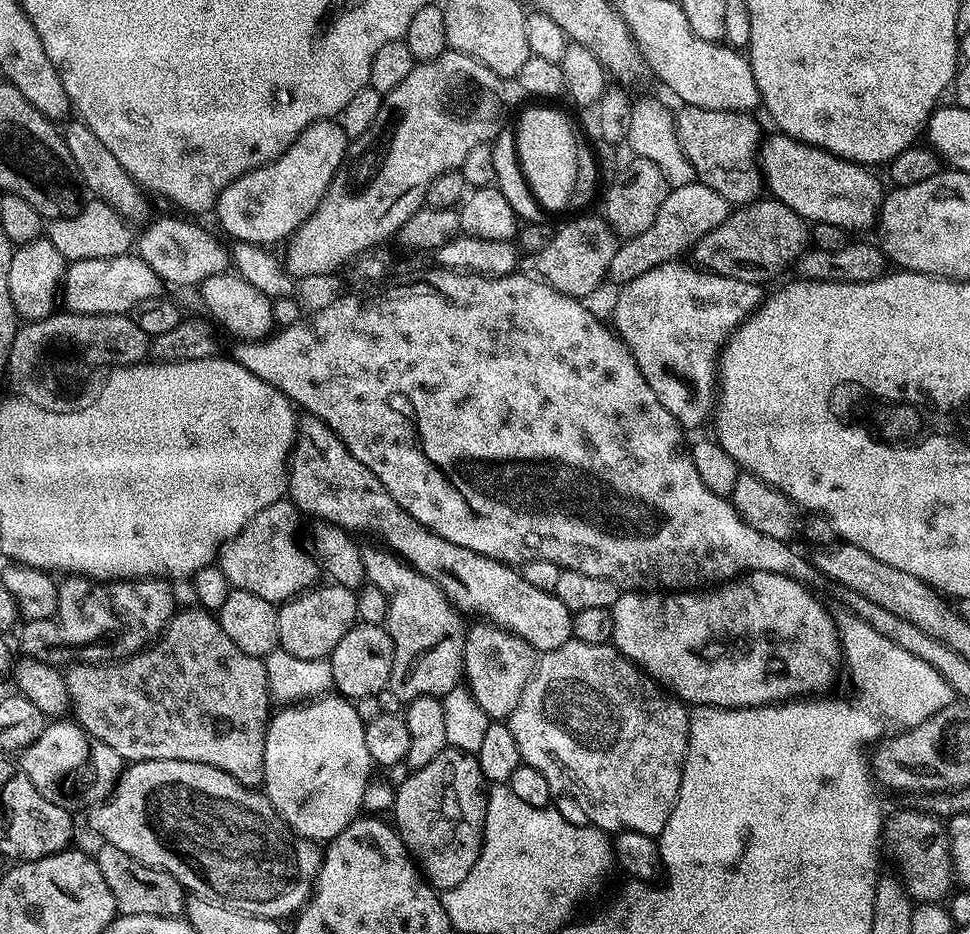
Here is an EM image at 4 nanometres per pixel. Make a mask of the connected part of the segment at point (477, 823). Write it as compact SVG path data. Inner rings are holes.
M445 748L434 762L415 769L396 788L394 827L424 879L437 890L458 886L474 870L484 844L486 781L475 755L460 748Z

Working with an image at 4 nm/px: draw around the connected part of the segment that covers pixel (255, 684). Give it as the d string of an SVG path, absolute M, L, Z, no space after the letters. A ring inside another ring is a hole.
M194 606L186 612L177 611L164 629L164 635L155 641L143 652L137 652L135 656L129 656L126 660L117 660L107 664L77 664L69 667L66 672L68 686L68 699L74 705L79 723L90 732L94 738L106 742L110 750L114 750L125 760L135 762L138 760L185 760L186 762L202 762L206 766L214 766L218 770L226 770L238 782L245 784L247 788L259 789L264 782L264 747L266 746L266 734L268 733L268 721L270 711L270 693L268 691L268 675L264 669L261 657L242 654L234 642L222 630L219 619L213 613L205 612L203 608Z

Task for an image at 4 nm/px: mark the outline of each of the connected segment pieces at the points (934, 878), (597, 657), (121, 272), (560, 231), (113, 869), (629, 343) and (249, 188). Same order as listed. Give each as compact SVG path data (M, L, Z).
M904 808L885 819L882 844L885 849L888 847L889 854L896 859L896 868L900 871L898 876L904 891L917 905L932 906L943 901L953 891L951 884L954 884L954 873L948 829L931 812L912 808Z
M570 639L562 646L558 646L558 650L550 650L537 659L534 674L522 694L522 702L518 702L518 710L514 710L514 714L508 716L506 723L510 734L514 734L514 742L518 742L518 754L521 761L534 766L534 770L538 770L538 774L542 774L542 778L546 778L546 782L550 782L550 790L553 794L565 792L566 795L573 796L584 807L583 819L593 828L600 828L609 834L637 832L656 838L666 826L670 814L676 809L684 759L688 753L689 719L689 709L677 697L669 694L652 677L640 671L611 643L591 644Z
M138 254L111 256L110 258L86 258L73 260L67 265L62 285L62 304L77 316L90 314L128 314L142 298L163 296L166 292L164 280Z
M588 214L577 215L580 216L577 220L559 225L554 238L550 238L550 243L543 250L531 253L530 256L533 268L531 271L539 279L554 290L577 298L588 298L600 283L605 283L610 258L614 258L618 247L618 237L603 215L584 215Z
M101 843L99 847L100 849L94 852L94 859L98 870L102 870L102 878L106 878L106 886L110 886L110 894L114 894L119 915L150 914L183 917L186 890L169 872L146 866L138 862L138 858L130 858L130 854L118 850L118 846Z
M673 262L663 264L662 266L654 266L654 270L646 270L646 274L634 278L634 282L623 285L619 289L620 292L616 296L616 305L612 308L611 327L614 329L620 341L630 350L630 354L634 354L634 362L638 362L638 370L642 370L642 378L646 378L650 390L654 390L654 395L658 397L658 402L662 402L662 406L666 406L666 410L670 410L670 414L674 414L674 418L680 423L681 429L696 428L704 419L709 419L710 411L714 406L714 387L718 382L718 357L728 342L729 336L736 331L737 327L744 323L762 303L761 285L754 282L742 282L735 280L729 276L720 276L717 272L706 272L699 266L693 266L691 263L680 264L684 262Z
M335 119L319 120L306 126L277 160L230 182L216 200L214 216L233 236L233 241L259 246L287 241L316 212L334 174L344 163L349 143L347 134Z

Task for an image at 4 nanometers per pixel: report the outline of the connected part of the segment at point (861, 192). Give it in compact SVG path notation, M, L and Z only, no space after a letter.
M775 134L760 145L759 159L762 161L762 175L767 191L775 199L794 210L803 220L830 226L842 226L849 234L864 234L867 228L875 229L880 219L880 205L883 204L886 188L880 185L871 167L843 160L813 144L795 140L793 136Z

